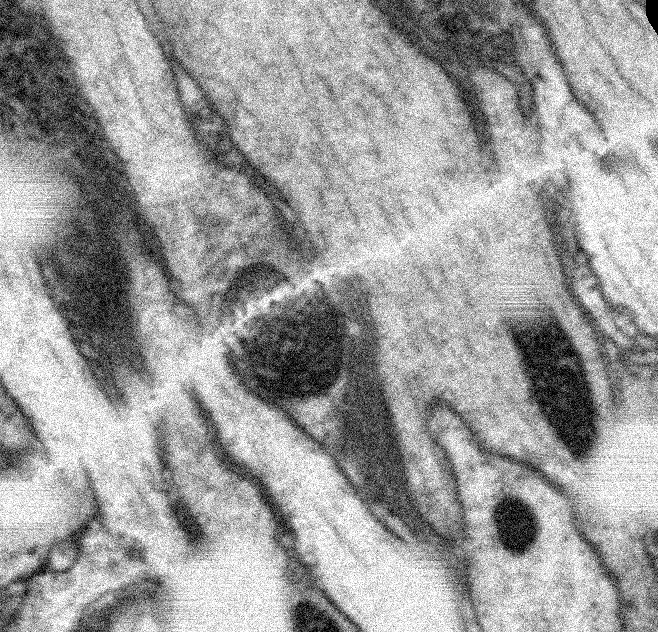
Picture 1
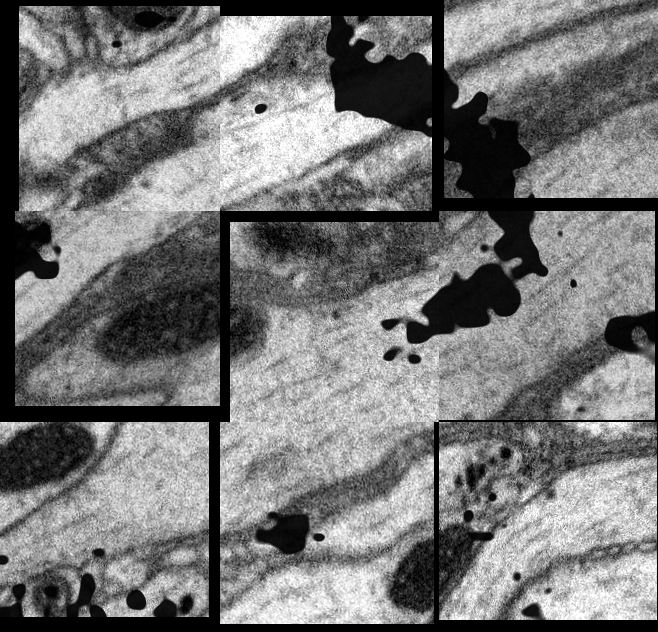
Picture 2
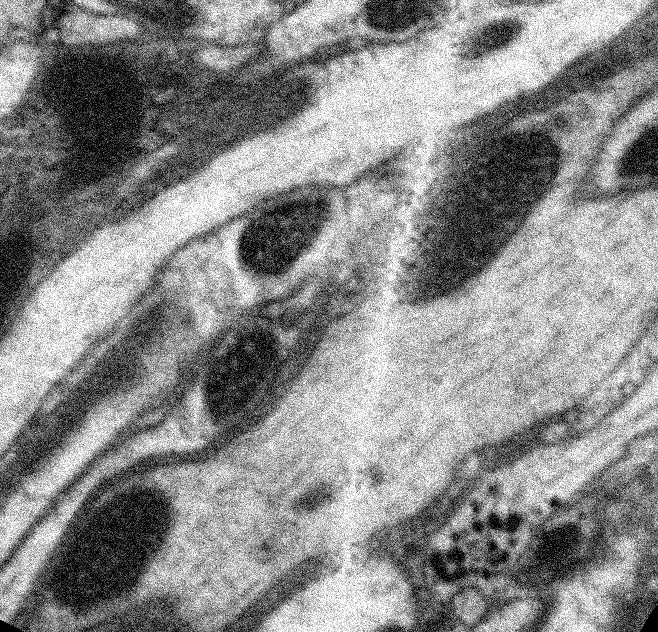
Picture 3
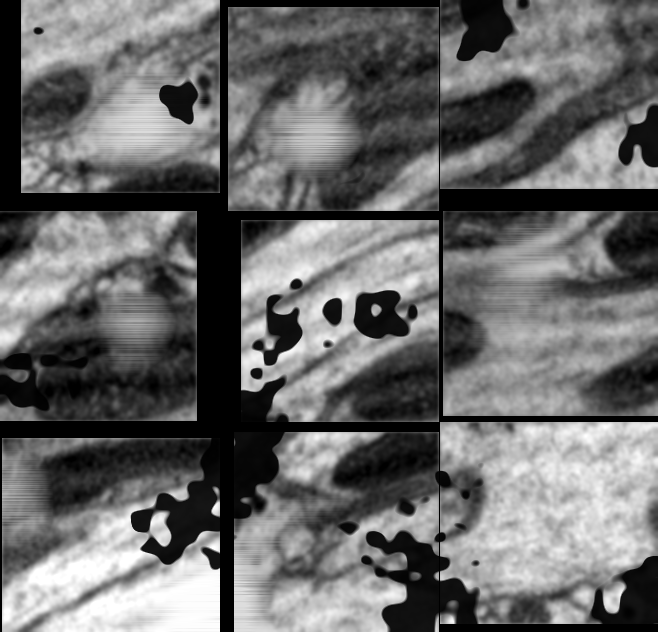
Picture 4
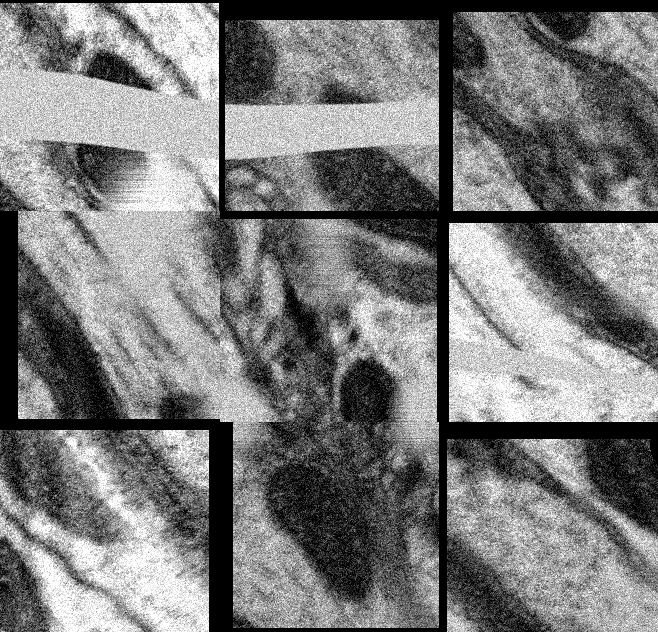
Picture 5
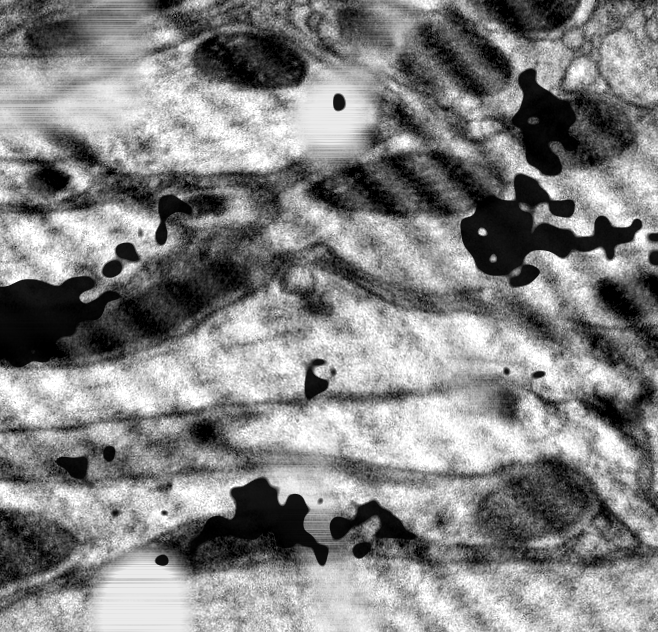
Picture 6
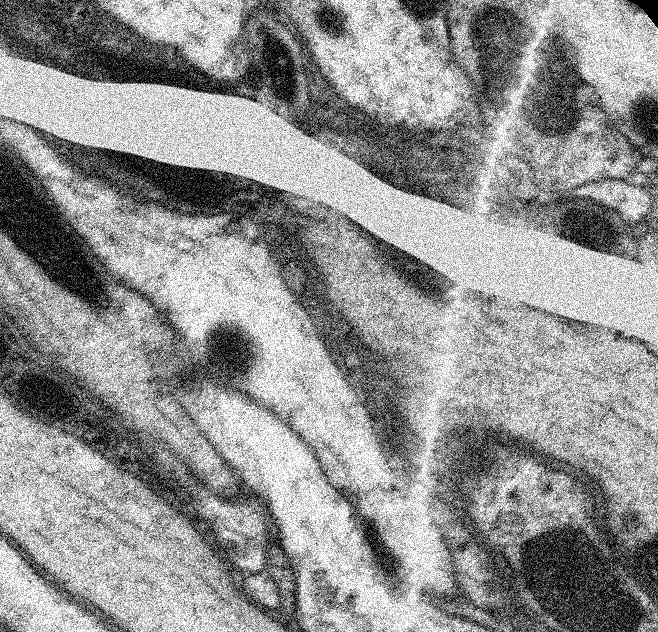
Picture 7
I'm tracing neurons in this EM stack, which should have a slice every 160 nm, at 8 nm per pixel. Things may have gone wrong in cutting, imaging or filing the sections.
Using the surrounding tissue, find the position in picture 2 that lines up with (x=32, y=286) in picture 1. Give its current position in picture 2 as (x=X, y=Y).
(x=314, y=23)

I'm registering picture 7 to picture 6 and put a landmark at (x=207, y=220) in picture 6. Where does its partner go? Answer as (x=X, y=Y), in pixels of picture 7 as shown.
(x=246, y=43)

